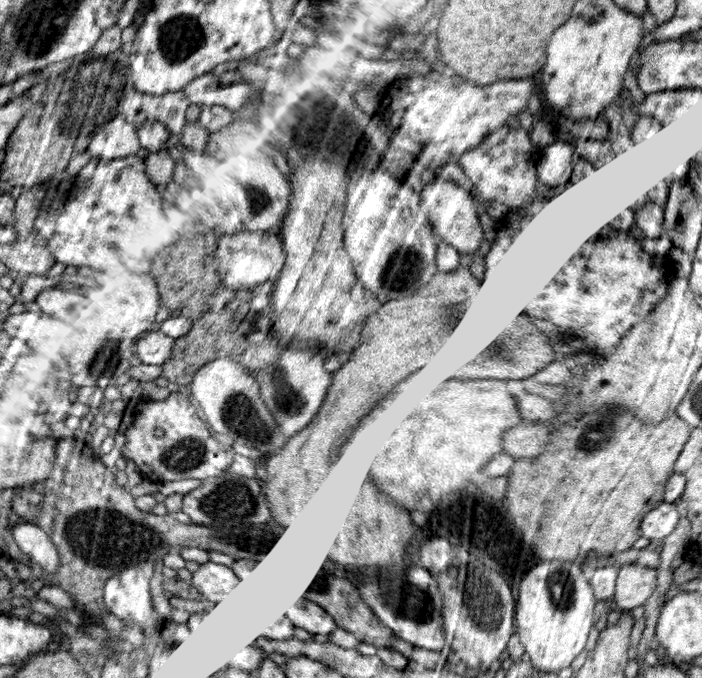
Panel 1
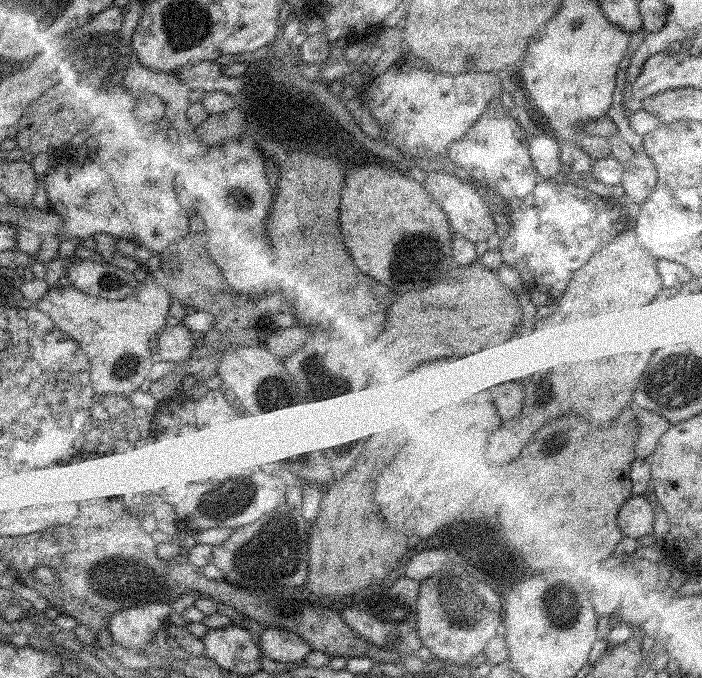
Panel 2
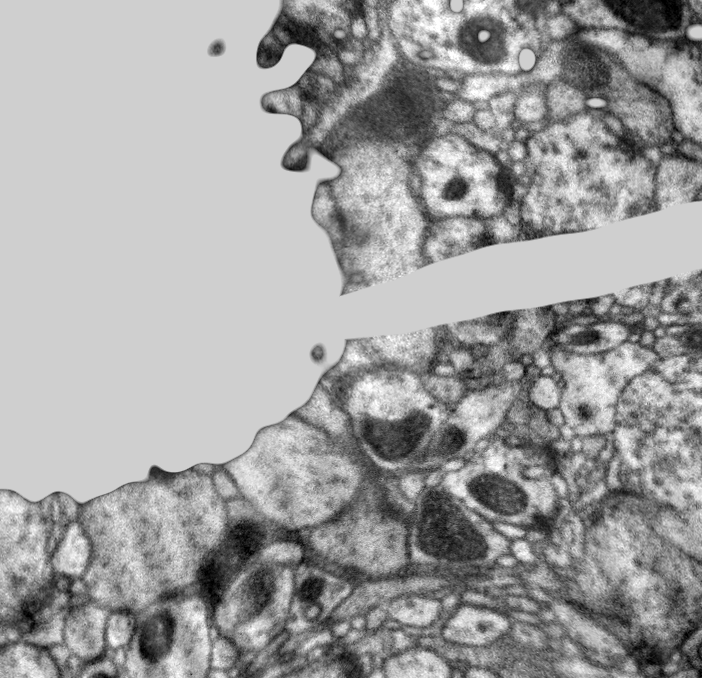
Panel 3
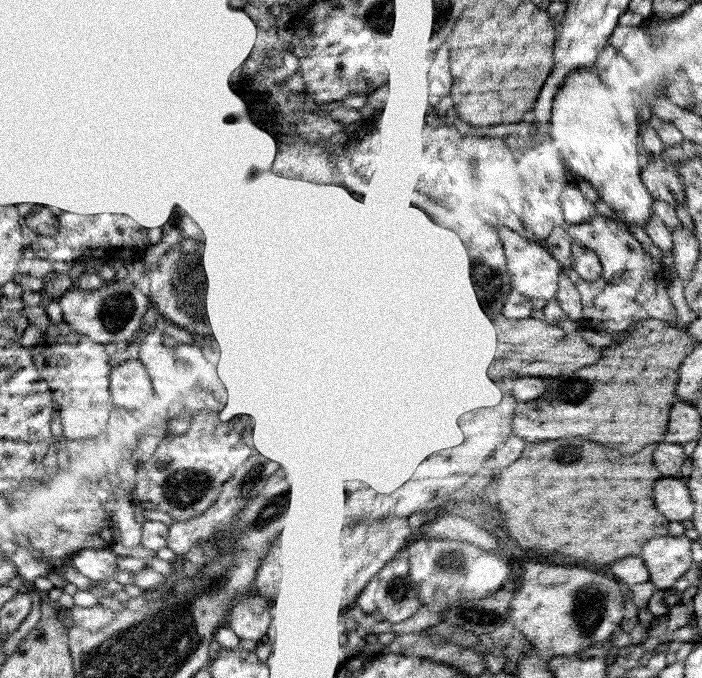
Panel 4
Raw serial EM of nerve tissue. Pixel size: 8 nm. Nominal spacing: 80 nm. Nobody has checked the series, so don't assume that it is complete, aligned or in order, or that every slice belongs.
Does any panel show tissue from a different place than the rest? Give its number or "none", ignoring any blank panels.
none

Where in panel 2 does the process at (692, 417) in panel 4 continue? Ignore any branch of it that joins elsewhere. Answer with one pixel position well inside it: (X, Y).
(652, 427)

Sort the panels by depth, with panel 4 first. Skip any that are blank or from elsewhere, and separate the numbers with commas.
4, 3, 2, 1

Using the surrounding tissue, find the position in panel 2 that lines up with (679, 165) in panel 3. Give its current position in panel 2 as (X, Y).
(14, 170)

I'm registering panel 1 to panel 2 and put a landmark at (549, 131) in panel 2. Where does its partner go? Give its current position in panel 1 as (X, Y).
(562, 139)

